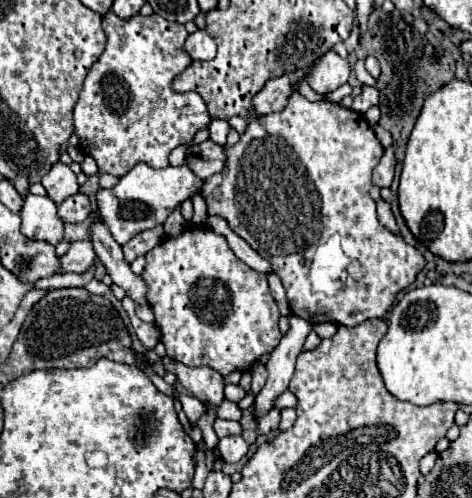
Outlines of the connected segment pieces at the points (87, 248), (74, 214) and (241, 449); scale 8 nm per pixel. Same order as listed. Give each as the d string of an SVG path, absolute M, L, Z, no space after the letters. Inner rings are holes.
M75 241L69 251L61 257L61 273L83 273L95 263L97 255L91 241Z
M75 193L59 205L59 217L63 219L63 223L81 223L89 215L91 215L91 201L87 195Z
M233 435L233 437L223 437L223 439L219 439L217 449L219 449L219 455L221 455L223 461L227 461L227 463L237 463L237 461L241 461L241 459L247 455L249 445L245 443L243 437Z

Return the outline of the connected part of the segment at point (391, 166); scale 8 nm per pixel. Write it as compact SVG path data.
M393 147L385 149L379 165L373 169L373 183L377 187L391 187L393 181L393 173L395 173L395 155L393 155Z

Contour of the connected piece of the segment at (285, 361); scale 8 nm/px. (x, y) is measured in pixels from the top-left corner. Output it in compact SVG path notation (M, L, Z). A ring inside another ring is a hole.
M291 315L289 331L283 335L281 343L273 349L267 361L267 383L261 393L255 397L255 417L263 417L271 407L277 395L287 391L287 385L295 373L295 361L303 351L303 343L311 333L311 323Z

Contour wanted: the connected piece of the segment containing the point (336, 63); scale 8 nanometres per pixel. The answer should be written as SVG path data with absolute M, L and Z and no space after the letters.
M329 51L317 61L315 69L311 69L311 77L307 77L307 83L313 91L327 95L341 87L343 83L347 83L349 73L351 73L349 61L341 59L335 51Z

